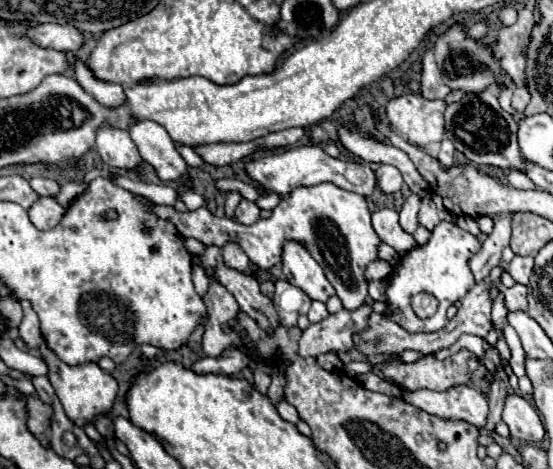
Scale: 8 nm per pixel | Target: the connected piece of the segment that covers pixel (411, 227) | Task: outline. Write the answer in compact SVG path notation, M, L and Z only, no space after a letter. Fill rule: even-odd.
M416 193L408 195L402 209L400 209L400 225L404 231L414 233L418 227L418 211L420 211L420 197Z

